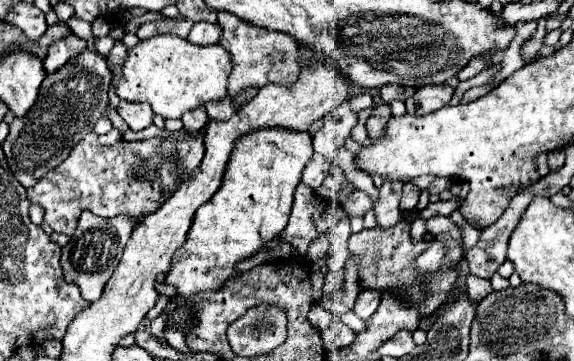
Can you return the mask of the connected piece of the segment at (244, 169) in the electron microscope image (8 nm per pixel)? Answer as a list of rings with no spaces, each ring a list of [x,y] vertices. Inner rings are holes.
[[[262,128],[256,132],[244,134],[236,140],[234,154],[230,156],[230,160],[226,164],[222,186],[212,196],[212,200],[208,200],[206,204],[202,204],[196,210],[188,240],[176,252],[172,270],[168,272],[166,280],[170,284],[174,284],[176,292],[178,292],[178,296],[176,296],[178,308],[170,316],[168,324],[176,324],[186,334],[190,330],[190,316],[192,314],[186,306],[184,296],[190,296],[194,292],[204,292],[204,290],[218,290],[228,278],[238,276],[238,272],[234,270],[236,262],[250,258],[254,252],[258,252],[264,246],[264,242],[274,240],[286,228],[292,200],[294,200],[294,188],[298,186],[302,170],[310,162],[310,158],[312,158],[312,138],[308,132],[288,132],[282,128]]]

